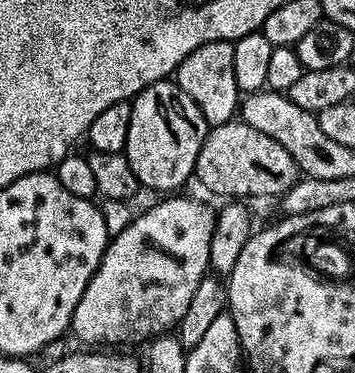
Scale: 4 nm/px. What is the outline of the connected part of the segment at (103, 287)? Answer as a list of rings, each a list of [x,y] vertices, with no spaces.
[[[165,197],[162,203],[154,205],[150,211],[138,214],[127,225],[127,229],[123,229],[123,233],[112,236],[109,241],[108,249],[103,253],[101,264],[96,273],[91,277],[91,281],[87,285],[87,289],[83,289],[83,297],[79,297],[79,305],[75,305],[75,313],[73,314],[73,322],[71,324],[71,335],[78,339],[81,345],[105,345],[101,343],[141,343],[152,341],[158,337],[164,336],[166,333],[172,332],[178,326],[180,319],[187,310],[187,305],[191,302],[191,297],[195,293],[195,289],[199,286],[201,279],[206,276],[210,270],[209,250],[211,249],[211,237],[213,230],[217,224],[217,215],[205,203],[200,203],[197,199],[173,199],[177,197]]]

